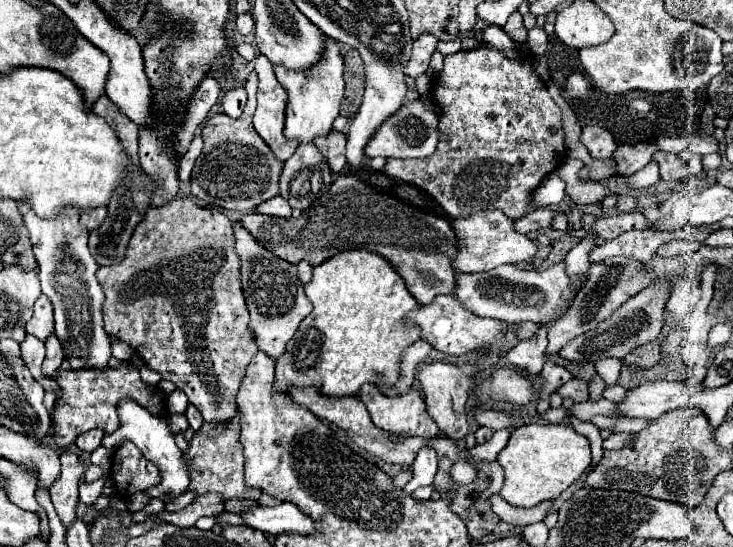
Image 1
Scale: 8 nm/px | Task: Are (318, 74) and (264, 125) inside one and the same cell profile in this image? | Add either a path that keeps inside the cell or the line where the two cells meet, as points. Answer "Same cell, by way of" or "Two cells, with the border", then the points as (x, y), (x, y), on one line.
Two cells, with the border (274, 66), (273, 71), (277, 81), (287, 91), (284, 134), (286, 134), (287, 139), (298, 140), (300, 143)

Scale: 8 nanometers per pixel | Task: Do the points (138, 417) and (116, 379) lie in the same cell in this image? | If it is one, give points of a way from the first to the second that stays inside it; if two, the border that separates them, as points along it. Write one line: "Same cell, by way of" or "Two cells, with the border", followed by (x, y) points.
Two cells, with the border (104, 436), (111, 435), (121, 426), (117, 407), (122, 400), (133, 400), (149, 411), (151, 415), (161, 419), (167, 418)

